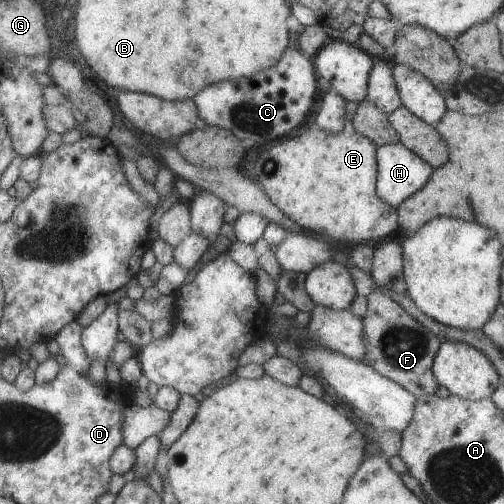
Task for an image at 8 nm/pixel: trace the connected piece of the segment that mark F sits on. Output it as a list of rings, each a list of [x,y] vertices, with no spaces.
[[[373,290],[367,296],[367,313],[363,318],[363,340],[366,346],[364,364],[374,368],[378,374],[400,383],[417,398],[433,395],[439,384],[433,373],[433,360],[441,340],[424,328],[409,312],[388,293]]]

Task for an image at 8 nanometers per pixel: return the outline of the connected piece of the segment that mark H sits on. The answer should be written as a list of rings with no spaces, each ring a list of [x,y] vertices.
[[[401,142],[377,147],[377,195],[390,206],[402,204],[429,180],[433,166]]]

